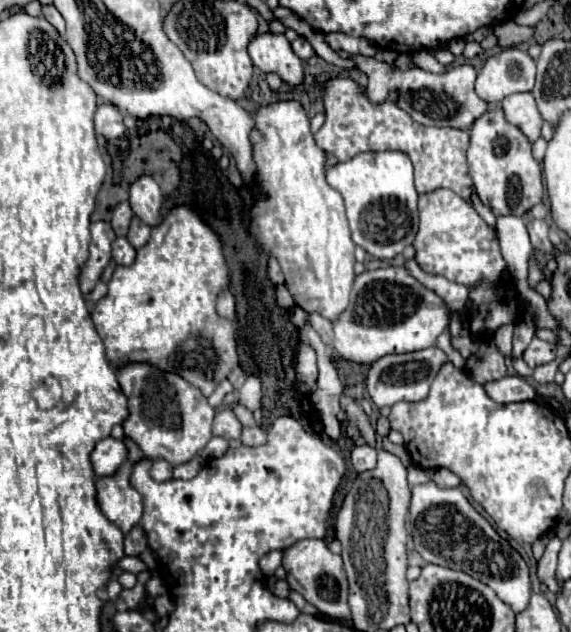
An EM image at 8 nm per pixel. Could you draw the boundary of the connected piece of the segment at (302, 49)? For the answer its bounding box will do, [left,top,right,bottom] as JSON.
[291,38,315,60]

